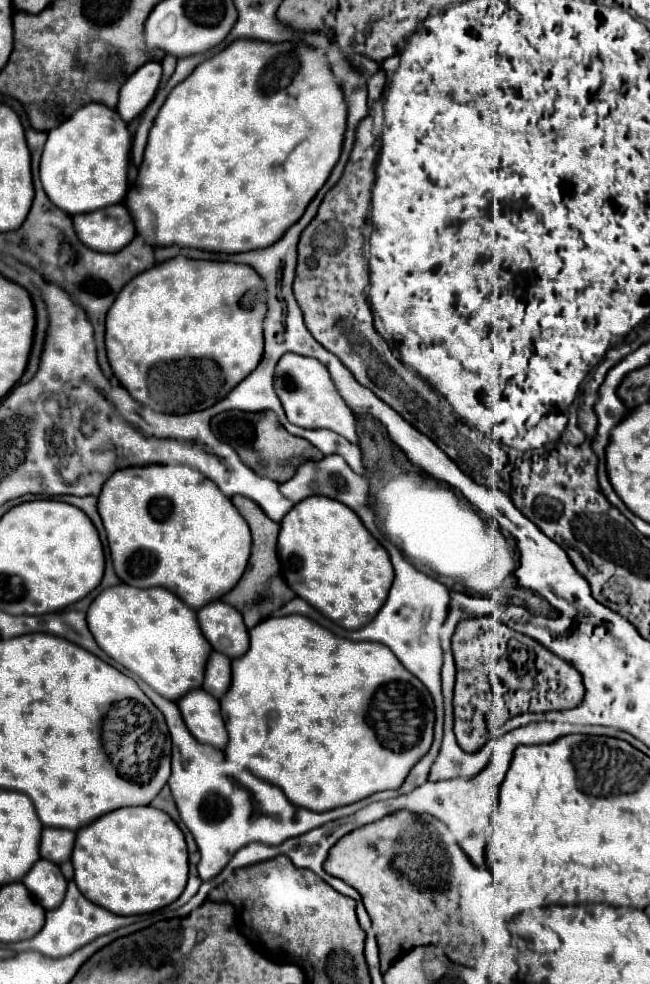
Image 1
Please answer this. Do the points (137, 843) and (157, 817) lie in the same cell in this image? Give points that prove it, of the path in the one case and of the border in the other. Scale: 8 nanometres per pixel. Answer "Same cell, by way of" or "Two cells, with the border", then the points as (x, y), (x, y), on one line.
Same cell, by way of (148, 830)

